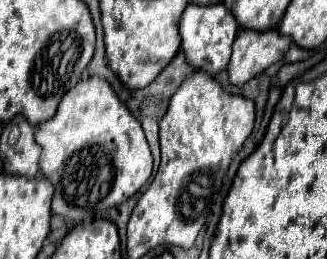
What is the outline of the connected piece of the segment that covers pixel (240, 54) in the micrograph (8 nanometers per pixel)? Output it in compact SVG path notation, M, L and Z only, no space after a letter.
M240 30L236 36L232 58L228 62L230 84L234 86L246 84L248 80L264 72L268 66L282 60L290 44L292 40L288 40L288 36L280 36L278 30L268 32Z

